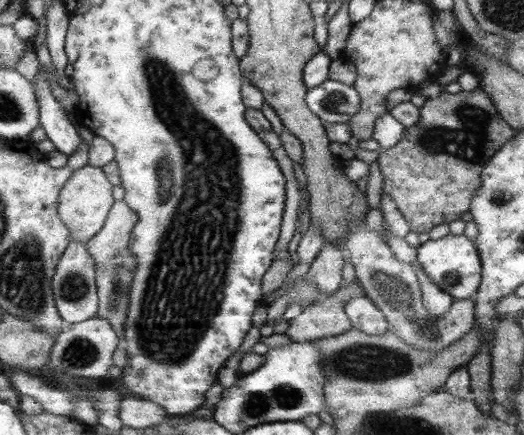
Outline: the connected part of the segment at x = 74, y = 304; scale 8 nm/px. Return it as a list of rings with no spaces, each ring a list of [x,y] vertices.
[[[72,241],[57,261],[56,271],[51,279],[52,297],[58,315],[65,326],[78,324],[94,317],[97,312],[97,288],[94,283],[94,260],[86,251],[86,243]]]

